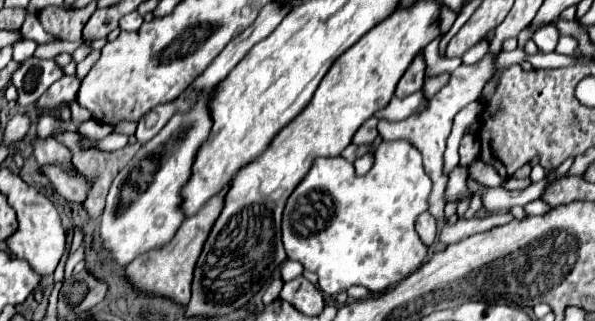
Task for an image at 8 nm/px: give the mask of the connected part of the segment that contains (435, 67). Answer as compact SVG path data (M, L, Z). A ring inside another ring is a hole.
M440 34L431 45L427 45L427 47L423 49L423 55L425 55L425 61L427 61L427 77L439 75L439 73L445 73L445 71L447 71L447 73L453 73L462 63L459 57L447 59L447 57L441 57L441 55L437 53L439 39L443 37L444 35Z

